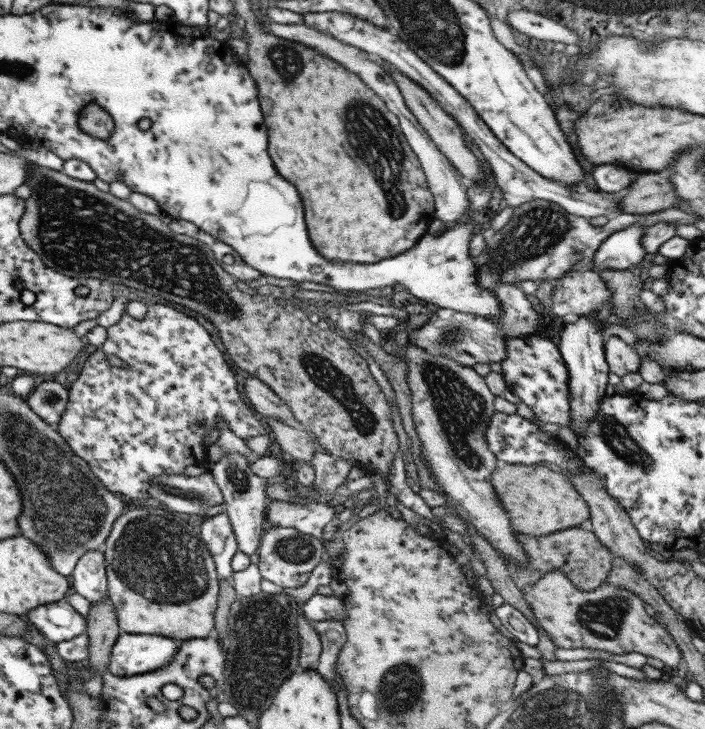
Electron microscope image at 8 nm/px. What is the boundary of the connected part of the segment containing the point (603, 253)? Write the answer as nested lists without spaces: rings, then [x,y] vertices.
[[[630,226],[605,238],[596,253],[592,271],[627,270],[640,264],[648,252],[642,246],[642,235],[648,226]]]

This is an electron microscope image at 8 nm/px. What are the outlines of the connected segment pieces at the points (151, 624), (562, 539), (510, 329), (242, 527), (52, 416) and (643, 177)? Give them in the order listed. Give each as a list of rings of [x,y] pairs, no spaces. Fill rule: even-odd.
[[[162,506],[141,507],[122,513],[114,522],[110,534],[103,544],[104,556],[106,556],[106,574],[108,580],[109,600],[116,608],[116,618],[121,633],[136,633],[141,635],[166,636],[174,640],[188,640],[200,637],[208,637],[214,631],[214,612],[220,600],[220,592],[224,589],[216,572],[216,564],[212,554],[208,550],[201,536],[201,526],[189,524],[187,516],[170,511]]]
[[[580,526],[560,529],[552,534],[538,537],[519,533],[518,544],[528,554],[528,565],[520,569],[511,562],[505,561],[505,563],[516,586],[522,591],[536,584],[536,581],[549,571],[562,570],[578,590],[590,592],[598,588],[612,571],[613,556],[610,550],[603,546],[596,535]]]
[[[502,282],[498,286],[497,296],[504,310],[499,321],[475,317],[470,313],[458,312],[454,309],[434,308],[429,316],[430,320],[408,334],[408,341],[425,351],[428,359],[437,355],[449,361],[454,360],[459,366],[474,368],[478,364],[502,363],[508,355],[507,339],[518,339],[529,335],[548,336],[550,329],[557,326],[556,323],[558,325],[564,323],[560,320],[547,323],[544,316],[536,312],[530,301],[526,299],[524,291],[514,284]]]
[[[228,454],[208,470],[224,496],[225,512],[230,518],[238,550],[248,555],[254,554],[260,546],[260,540],[267,528],[265,518],[269,503],[265,493],[267,480],[252,472],[249,468],[250,462],[251,460],[240,454]]]
[[[56,379],[42,382],[25,399],[32,411],[48,424],[59,424],[69,401],[69,390],[62,379]]]
[[[670,172],[639,173],[630,192],[620,199],[620,213],[646,215],[677,206],[680,198],[669,179]]]

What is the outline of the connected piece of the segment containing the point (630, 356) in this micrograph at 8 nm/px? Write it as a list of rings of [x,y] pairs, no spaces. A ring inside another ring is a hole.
[[[611,336],[604,344],[605,360],[610,372],[616,376],[626,376],[639,372],[641,359],[635,352],[635,346],[623,342],[618,336]]]

